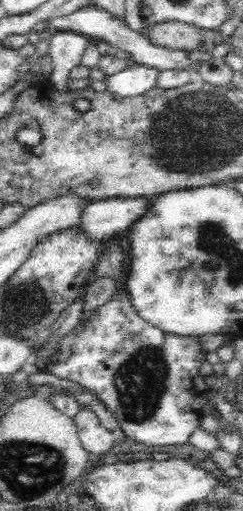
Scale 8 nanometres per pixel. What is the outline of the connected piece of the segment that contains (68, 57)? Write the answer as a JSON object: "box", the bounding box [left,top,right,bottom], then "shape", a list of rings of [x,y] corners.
{"box":[46,31,89,90],"shape":[[[58,31],[50,39],[50,49],[46,59],[52,66],[50,80],[56,90],[68,89],[71,69],[80,65],[83,51],[89,41],[85,35],[71,31]]]}

